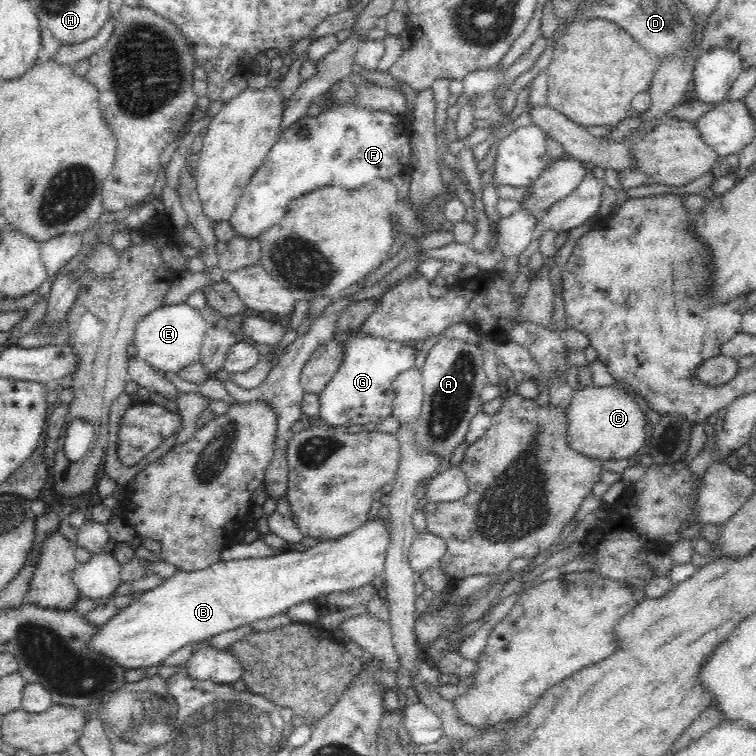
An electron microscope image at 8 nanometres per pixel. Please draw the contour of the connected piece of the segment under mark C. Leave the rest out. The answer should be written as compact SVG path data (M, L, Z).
M611 386L582 387L573 392L566 409L568 445L580 454L603 460L628 459L646 442L647 418L629 393Z

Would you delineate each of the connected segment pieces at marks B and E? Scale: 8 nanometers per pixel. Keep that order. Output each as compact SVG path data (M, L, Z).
M377 516L376 519L368 519L360 528L340 538L318 541L304 552L294 550L268 556L268 558L218 561L199 571L177 571L164 579L156 588L134 596L128 606L118 610L116 616L108 620L108 624L98 627L96 634L90 638L88 647L112 659L116 665L124 667L126 671L132 668L146 669L156 666L190 642L198 643L204 638L211 638L226 630L251 624L259 618L286 613L288 608L300 602L308 600L318 602L332 592L348 592L352 588L370 584L374 576L382 576L385 570L388 542L390 542L388 520L379 519Z
M185 302L168 306L164 304L149 314L146 314L135 325L135 338L137 357L146 361L155 369L177 373L189 364L200 361L201 348L210 323L196 308L188 306Z

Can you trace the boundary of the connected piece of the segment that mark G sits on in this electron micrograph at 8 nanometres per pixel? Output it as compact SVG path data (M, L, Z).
M360 329L348 331L351 334L342 343L344 359L333 374L325 389L320 392L319 416L328 427L378 423L393 414L394 392L392 381L400 372L412 368L417 350L396 344L380 337L362 335Z

